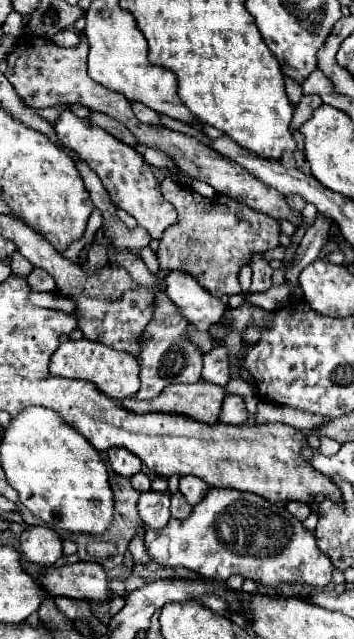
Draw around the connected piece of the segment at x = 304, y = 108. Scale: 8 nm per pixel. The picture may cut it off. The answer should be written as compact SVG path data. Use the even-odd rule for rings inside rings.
M303 96L303 100L299 102L299 106L295 108L295 114L293 114L293 120L291 120L291 132L295 132L295 130L299 130L299 126L301 124L305 124L309 118L311 118L311 114L313 114L313 110L315 108L319 108L323 102L321 102L321 98L319 96Z

